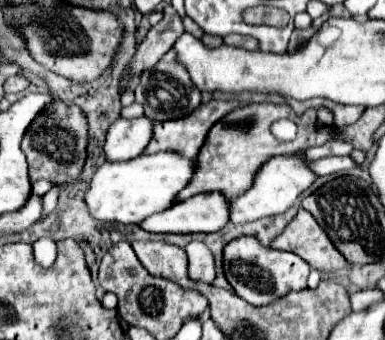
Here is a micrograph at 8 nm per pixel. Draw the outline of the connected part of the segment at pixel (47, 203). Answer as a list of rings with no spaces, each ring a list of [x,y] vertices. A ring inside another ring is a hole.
[[[54,186],[46,196],[44,196],[44,208],[42,208],[42,218],[46,218],[46,214],[52,214],[54,210],[56,210],[56,200],[58,200],[58,192],[60,192],[60,188],[58,186]]]

